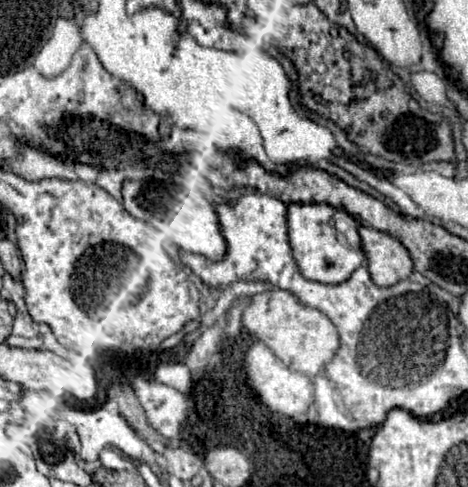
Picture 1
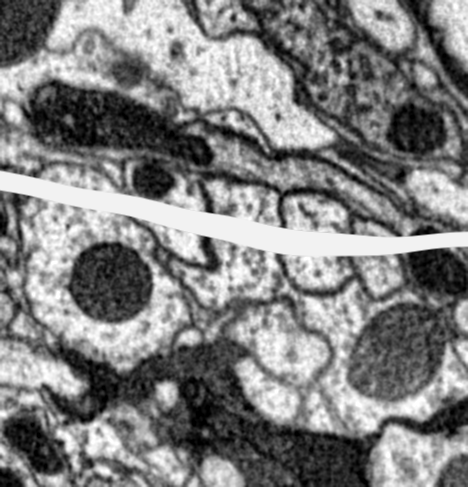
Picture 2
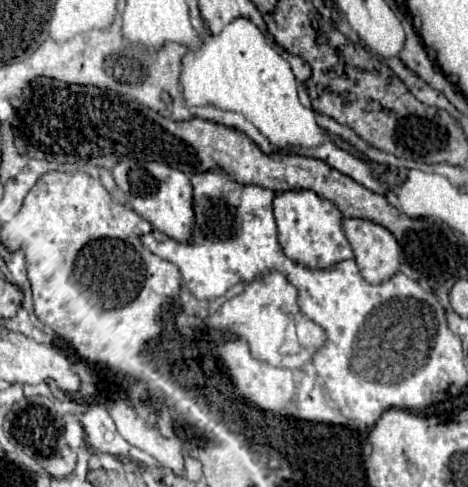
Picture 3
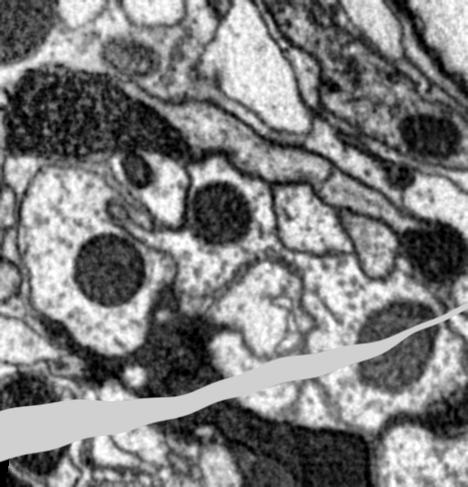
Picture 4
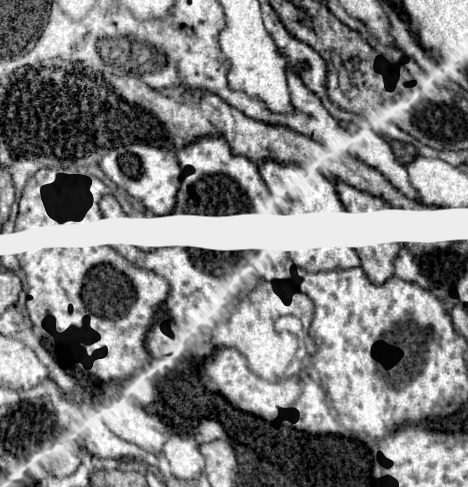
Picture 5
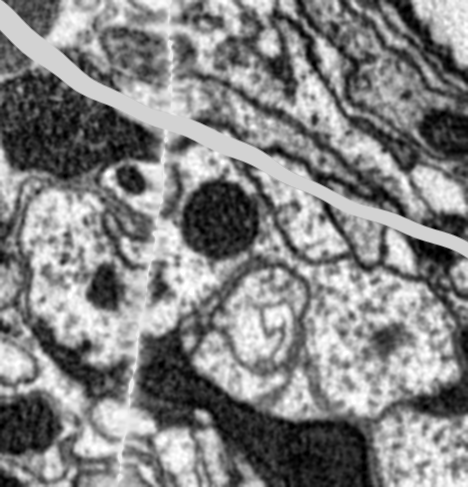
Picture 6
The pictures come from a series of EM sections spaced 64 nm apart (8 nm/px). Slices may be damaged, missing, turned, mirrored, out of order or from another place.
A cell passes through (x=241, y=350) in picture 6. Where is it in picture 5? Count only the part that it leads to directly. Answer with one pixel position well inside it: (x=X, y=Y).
(x=251, y=331)

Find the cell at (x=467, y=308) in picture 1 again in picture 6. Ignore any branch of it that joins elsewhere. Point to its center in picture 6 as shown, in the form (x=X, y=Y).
(x=467, y=277)

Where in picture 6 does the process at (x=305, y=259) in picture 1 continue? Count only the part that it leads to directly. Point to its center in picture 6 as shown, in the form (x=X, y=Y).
(x=302, y=214)

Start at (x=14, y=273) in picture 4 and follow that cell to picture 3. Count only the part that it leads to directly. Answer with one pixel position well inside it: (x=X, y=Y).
(x=3, y=298)

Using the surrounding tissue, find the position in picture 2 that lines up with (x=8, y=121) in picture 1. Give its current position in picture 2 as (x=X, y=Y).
(x=12, y=109)

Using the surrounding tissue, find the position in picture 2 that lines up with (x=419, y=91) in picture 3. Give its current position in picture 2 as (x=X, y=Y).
(x=424, y=83)

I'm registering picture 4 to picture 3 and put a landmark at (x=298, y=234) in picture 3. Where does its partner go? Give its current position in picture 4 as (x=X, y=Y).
(x=299, y=230)

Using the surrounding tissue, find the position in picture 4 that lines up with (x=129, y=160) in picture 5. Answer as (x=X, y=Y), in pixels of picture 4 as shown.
(x=132, y=159)

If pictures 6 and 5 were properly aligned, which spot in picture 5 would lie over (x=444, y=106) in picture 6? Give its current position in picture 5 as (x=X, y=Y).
(x=444, y=98)

